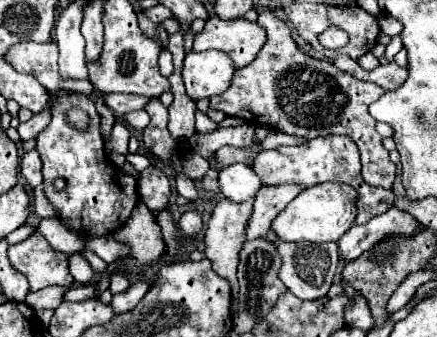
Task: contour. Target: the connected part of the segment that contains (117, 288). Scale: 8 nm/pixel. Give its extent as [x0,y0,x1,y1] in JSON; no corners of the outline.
[110,273,128,295]

